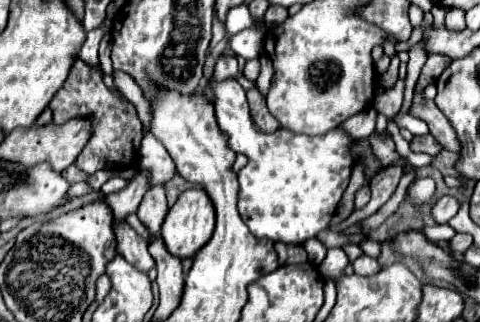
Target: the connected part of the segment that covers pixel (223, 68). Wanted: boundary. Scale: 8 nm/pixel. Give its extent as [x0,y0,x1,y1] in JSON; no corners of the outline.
[214,55,256,89]

